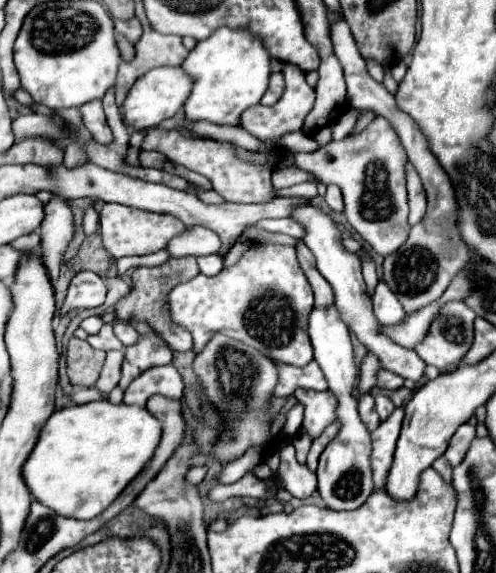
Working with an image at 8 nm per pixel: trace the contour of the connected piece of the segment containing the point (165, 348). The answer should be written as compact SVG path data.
M149 331L145 335L139 335L139 341L125 349L125 361L123 361L123 375L119 381L121 389L127 389L127 385L145 369L155 365L167 365L171 361L171 349L165 339L157 331Z

